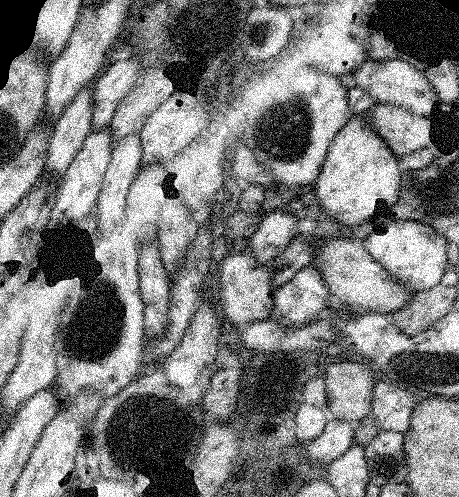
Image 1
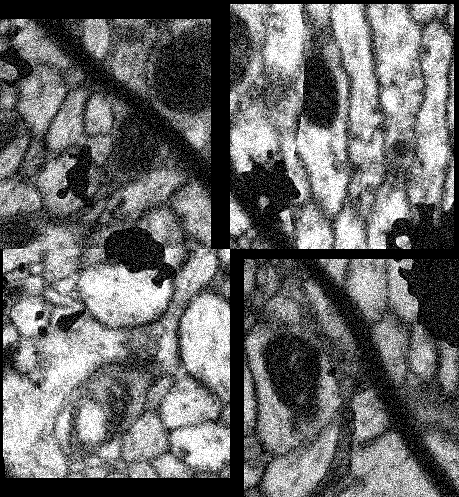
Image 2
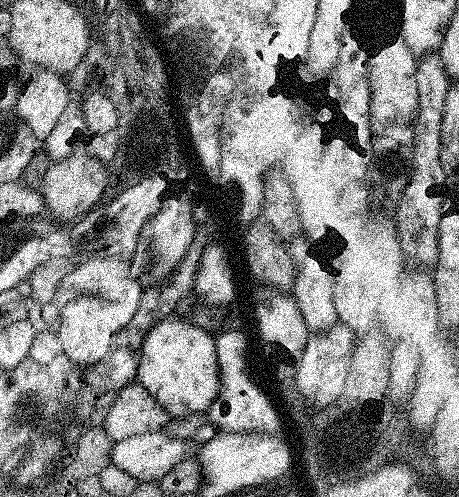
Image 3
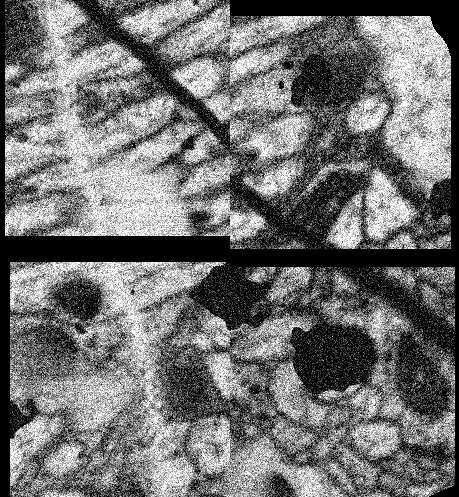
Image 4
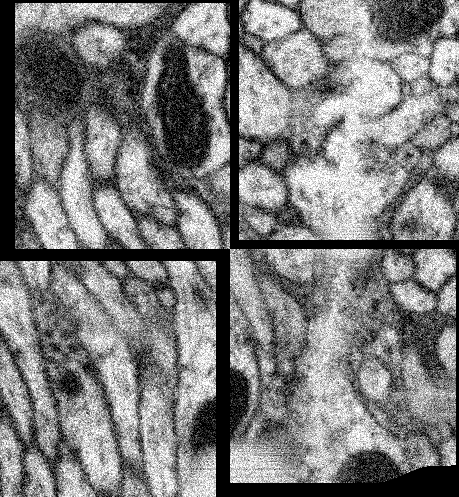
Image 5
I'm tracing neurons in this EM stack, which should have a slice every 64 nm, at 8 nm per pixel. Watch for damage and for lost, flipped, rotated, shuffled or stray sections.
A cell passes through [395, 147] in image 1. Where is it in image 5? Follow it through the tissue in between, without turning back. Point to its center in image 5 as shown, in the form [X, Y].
[294, 60]

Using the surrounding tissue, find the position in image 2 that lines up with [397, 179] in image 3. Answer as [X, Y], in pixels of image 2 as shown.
[407, 162]

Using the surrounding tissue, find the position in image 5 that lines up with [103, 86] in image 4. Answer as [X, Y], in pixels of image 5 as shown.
[52, 357]

